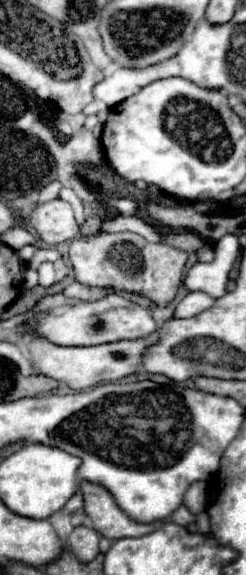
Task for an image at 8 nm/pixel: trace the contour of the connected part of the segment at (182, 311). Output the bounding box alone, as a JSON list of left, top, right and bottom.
[173,292,213,318]

